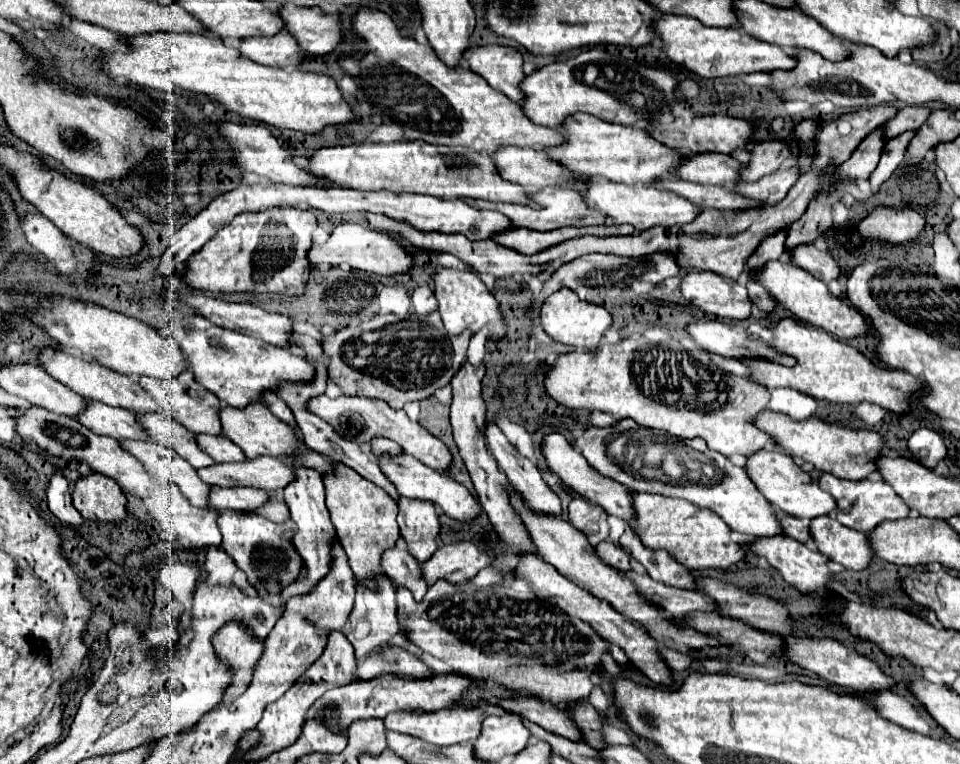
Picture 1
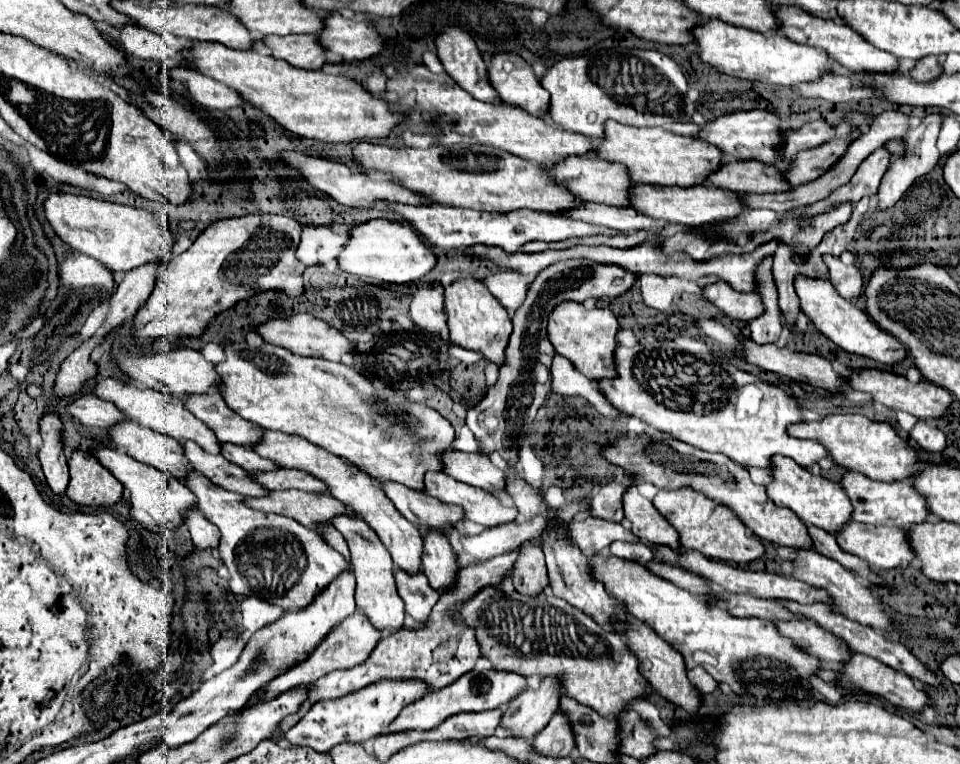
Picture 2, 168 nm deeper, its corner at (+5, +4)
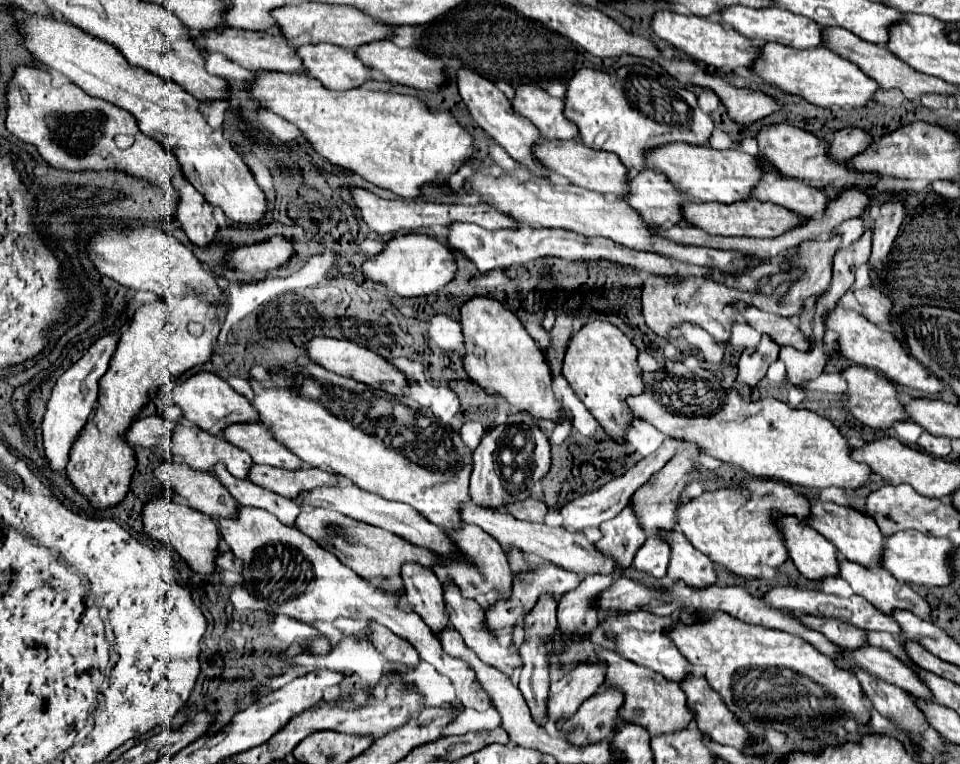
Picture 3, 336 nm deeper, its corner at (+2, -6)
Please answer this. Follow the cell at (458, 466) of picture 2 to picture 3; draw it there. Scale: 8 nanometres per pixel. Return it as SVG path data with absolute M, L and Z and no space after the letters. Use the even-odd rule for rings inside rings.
M527 499L525 503L521 503L521 507L513 507L511 515L519 521L537 521L543 523L543 517L547 515L547 505L545 503L537 503L533 499Z

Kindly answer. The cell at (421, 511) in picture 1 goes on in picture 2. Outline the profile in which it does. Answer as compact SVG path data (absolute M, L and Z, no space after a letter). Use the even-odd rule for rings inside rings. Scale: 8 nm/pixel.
M438 529L424 531L424 549L422 549L422 571L428 577L434 589L450 585L458 565L454 565L454 553L448 539Z

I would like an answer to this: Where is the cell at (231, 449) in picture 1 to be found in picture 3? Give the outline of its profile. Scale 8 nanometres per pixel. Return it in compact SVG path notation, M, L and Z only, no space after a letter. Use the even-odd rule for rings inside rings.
M253 465L249 477L253 483L287 499L297 499L301 493L321 485L337 485L337 475L313 467L305 467L301 471L285 471L269 465Z

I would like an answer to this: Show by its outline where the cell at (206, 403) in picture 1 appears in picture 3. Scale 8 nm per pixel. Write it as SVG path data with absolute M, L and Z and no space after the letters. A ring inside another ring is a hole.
M249 423L249 427L229 427L229 431L225 431L225 441L247 451L259 465L271 465L289 471L303 467L303 461L283 443L279 443L271 429L263 423Z

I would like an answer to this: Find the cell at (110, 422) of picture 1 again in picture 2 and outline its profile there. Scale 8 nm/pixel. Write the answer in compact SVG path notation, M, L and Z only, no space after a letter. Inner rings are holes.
M130 419L108 427L108 437L116 447L124 447L134 459L154 465L176 479L186 477L186 469L192 469L182 455L182 445L176 439L140 427Z

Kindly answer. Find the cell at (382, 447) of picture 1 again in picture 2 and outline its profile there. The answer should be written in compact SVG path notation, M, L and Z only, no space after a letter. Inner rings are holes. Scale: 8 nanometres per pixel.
M246 341L228 343L224 355L226 361L216 363L214 369L222 383L218 385L220 395L230 409L264 429L302 435L378 479L398 481L420 491L424 471L440 469L436 455L452 447L454 427L436 409L422 403L386 409L382 393L390 389L374 387L346 365L294 355L270 343L250 349Z

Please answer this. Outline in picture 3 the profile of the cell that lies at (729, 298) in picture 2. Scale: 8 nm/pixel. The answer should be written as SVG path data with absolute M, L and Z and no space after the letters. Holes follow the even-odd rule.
M741 307L739 313L751 327L755 327L761 335L769 335L777 345L791 345L801 351L809 349L809 339L799 331L793 319L785 319L775 313L765 313L757 307Z

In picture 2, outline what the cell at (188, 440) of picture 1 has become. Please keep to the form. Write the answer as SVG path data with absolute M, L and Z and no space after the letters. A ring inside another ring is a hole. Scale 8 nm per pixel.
M182 441L182 447L184 447L184 455L190 461L190 465L194 469L198 469L200 473L204 473L216 485L222 485L224 489L230 489L240 495L252 495L252 497L268 493L258 483L250 481L250 477L246 477L244 469L240 469L238 465L232 465L222 455L206 453L194 441Z

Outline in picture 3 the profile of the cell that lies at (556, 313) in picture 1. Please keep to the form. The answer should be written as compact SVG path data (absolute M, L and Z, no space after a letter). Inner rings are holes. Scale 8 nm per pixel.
M589 321L569 341L563 359L563 377L605 433L613 441L625 443L625 429L637 419L625 399L645 391L641 369L637 365L637 347L609 321Z

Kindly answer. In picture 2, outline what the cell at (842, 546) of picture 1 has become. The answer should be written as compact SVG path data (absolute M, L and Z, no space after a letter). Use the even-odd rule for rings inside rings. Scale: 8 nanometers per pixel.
M848 521L836 531L836 541L840 549L864 559L872 569L892 569L914 559L904 529Z

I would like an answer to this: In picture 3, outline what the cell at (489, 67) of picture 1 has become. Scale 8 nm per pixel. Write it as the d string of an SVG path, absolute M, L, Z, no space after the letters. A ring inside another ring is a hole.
M517 85L515 87L513 109L527 117L539 131L543 139L577 139L577 127L563 115L565 103L557 97L551 97L547 91L535 85Z

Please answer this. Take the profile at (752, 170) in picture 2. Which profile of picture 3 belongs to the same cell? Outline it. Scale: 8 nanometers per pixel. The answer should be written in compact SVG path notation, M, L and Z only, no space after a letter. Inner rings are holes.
M779 177L771 185L765 185L765 187L759 185L757 191L753 191L753 197L789 207L791 211L797 211L797 215L805 215L809 219L823 217L829 205L829 197L825 189L809 185L805 181L789 179L789 177Z

